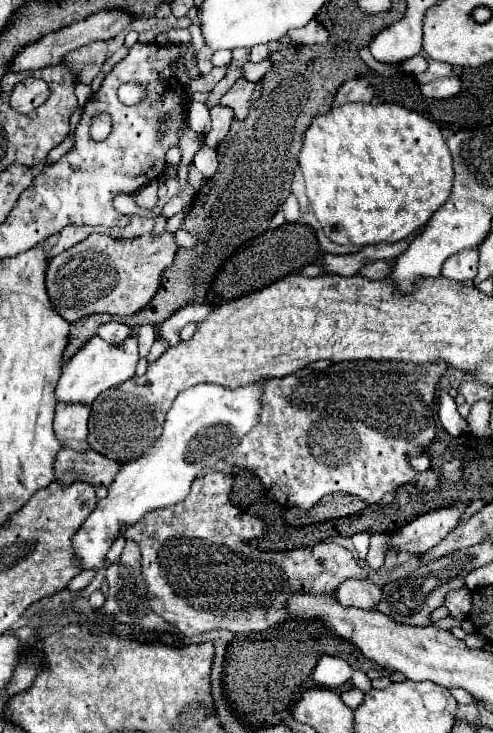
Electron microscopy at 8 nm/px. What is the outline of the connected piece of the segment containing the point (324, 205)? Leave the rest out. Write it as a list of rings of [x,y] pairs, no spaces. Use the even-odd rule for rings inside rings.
[[[346,103],[318,115],[304,133],[298,165],[306,181],[306,197],[326,237],[338,245],[396,243],[422,227],[450,197],[452,155],[440,127],[394,103]]]

